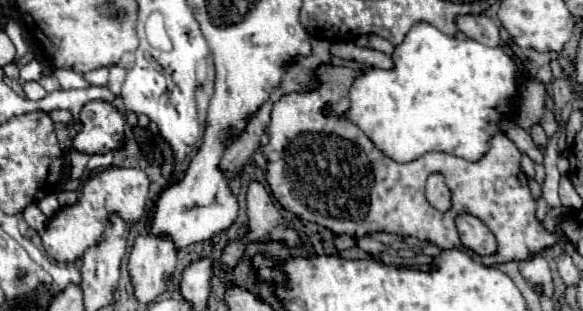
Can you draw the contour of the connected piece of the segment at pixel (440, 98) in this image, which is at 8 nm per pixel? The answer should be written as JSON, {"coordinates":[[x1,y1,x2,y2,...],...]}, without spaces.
{"coordinates":[[418,21,394,49,392,61,392,69,372,67,354,79,348,95,350,107,346,119,356,123,386,157,398,163,410,163,430,151,478,161,488,153,492,137,500,133,500,123,514,121,516,117,518,63,514,55,504,51,504,47,486,47,474,39,450,37,434,25]]}

